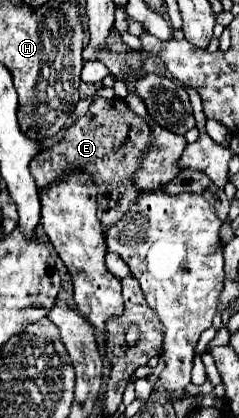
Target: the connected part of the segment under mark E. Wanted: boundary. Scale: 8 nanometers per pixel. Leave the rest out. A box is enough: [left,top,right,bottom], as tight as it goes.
[29,97,151,227]

